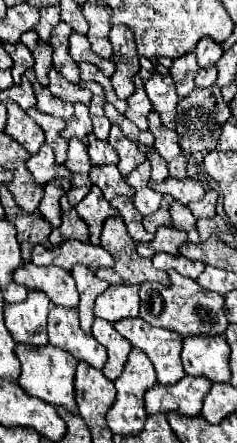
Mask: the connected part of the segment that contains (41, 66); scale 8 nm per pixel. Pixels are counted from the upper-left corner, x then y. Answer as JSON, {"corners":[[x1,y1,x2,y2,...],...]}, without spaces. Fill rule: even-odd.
{"corners":[[35,31,23,33,23,35,21,35,21,43,27,45,29,51,33,53,33,57,35,57,33,69,35,69,37,81,39,81,41,85,47,85,47,73,49,73,49,69,51,69,51,53,53,53,51,45,45,43,45,41,41,41]]}

